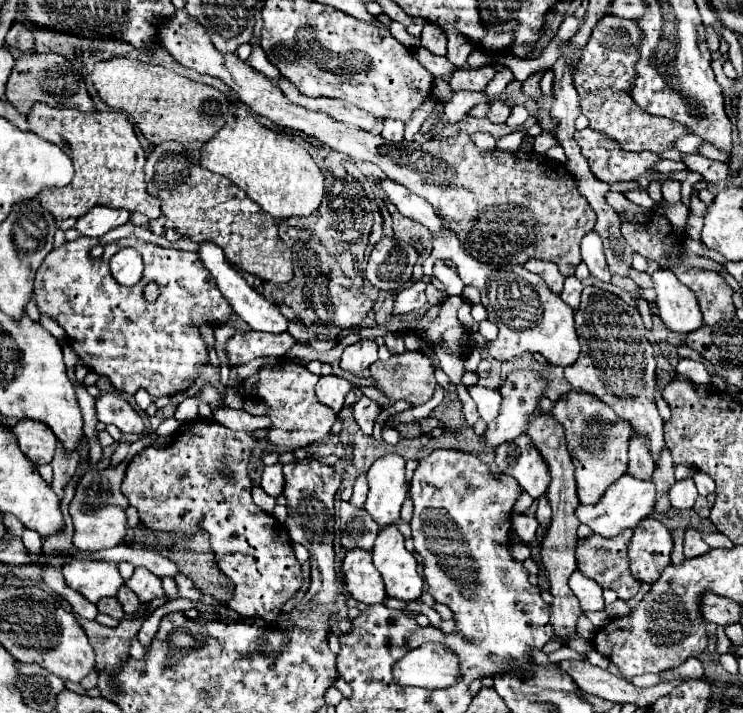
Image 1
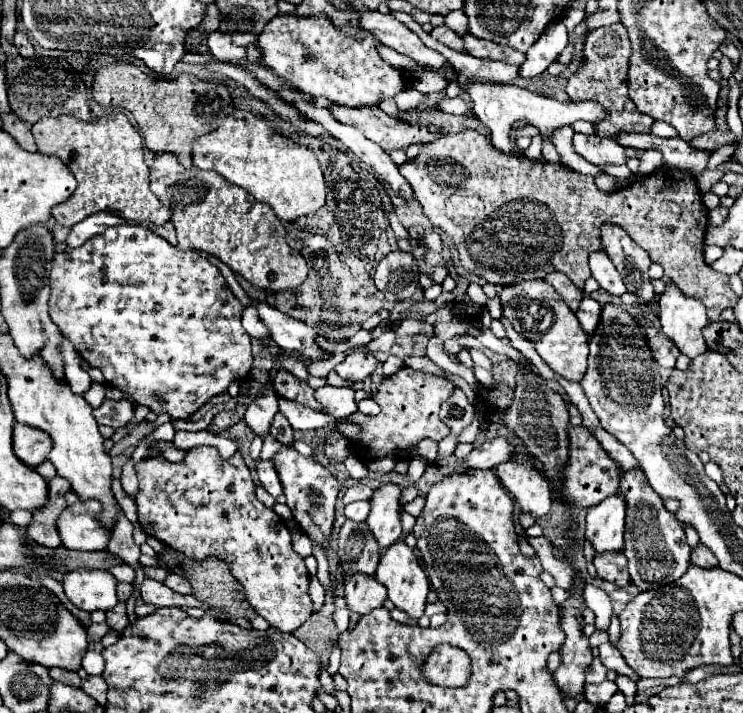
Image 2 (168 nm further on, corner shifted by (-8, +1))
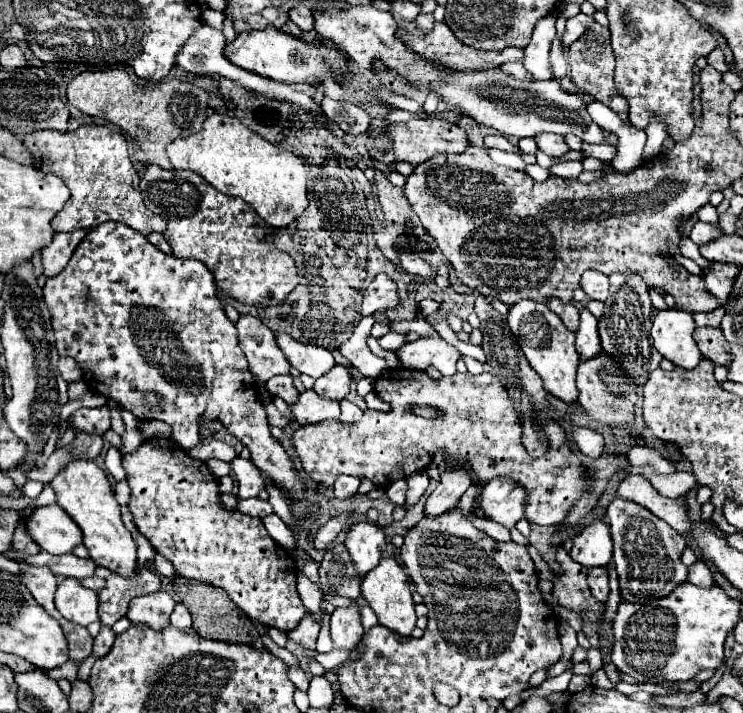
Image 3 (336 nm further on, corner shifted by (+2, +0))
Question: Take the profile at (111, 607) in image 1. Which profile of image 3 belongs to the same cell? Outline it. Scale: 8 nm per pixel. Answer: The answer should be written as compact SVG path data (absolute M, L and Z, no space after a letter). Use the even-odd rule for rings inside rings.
M102 626L98 638L94 640L94 658L104 658L110 652L110 648L112 648L114 638L116 636L114 636L112 628L110 626Z

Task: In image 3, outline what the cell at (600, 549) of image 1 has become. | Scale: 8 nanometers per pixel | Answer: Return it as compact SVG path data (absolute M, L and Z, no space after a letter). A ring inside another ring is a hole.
M600 568L600 570L588 570L588 586L590 586L592 596L604 604L604 602L608 600L608 594L610 594L606 568Z

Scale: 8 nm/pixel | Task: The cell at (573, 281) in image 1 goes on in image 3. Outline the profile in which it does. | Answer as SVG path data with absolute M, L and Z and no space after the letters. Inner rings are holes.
M582 308L580 312L580 330L576 332L576 350L580 354L582 360L590 360L596 358L602 350L600 350L600 338L596 334L596 318Z

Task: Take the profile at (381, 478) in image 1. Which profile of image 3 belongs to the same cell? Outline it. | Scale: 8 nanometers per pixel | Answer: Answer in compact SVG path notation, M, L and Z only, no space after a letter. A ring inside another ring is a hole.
M362 522L362 524L352 526L352 530L346 536L344 546L350 552L354 572L360 578L364 578L382 560L382 550L386 546L386 538L382 534L382 528Z

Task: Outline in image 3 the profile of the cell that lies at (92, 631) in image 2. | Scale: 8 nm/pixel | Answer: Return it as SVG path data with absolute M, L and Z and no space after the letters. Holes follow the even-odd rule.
M66 662L62 666L47 672L51 679L58 681L59 679L67 679L72 684L77 679L79 665L75 662Z

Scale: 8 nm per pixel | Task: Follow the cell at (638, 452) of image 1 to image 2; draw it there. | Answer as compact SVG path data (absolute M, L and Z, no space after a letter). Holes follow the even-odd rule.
M640 467L622 473L620 493L628 501L626 513L626 533L624 533L624 555L628 559L628 571L632 583L640 591L658 589L658 585L674 583L690 565L690 545L676 515L670 513L662 497L650 487L646 475Z

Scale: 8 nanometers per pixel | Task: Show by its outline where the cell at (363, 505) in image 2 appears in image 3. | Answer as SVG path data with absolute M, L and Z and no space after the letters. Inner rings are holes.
M348 514L346 516L338 516L338 518L330 518L316 534L314 538L314 548L316 550L328 550L332 546L332 542L338 538L338 534L342 532L342 528L348 524Z

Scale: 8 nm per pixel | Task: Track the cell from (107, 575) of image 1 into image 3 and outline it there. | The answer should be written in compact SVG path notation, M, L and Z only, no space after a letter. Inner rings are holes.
M66 578L54 598L56 610L70 622L78 626L88 626L98 620L98 606L96 606L96 592L80 586L76 578Z

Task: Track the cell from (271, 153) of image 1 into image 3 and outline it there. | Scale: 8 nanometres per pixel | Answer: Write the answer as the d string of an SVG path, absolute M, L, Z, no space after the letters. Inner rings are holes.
M214 112L204 120L198 134L170 142L166 154L172 168L192 170L218 192L242 198L272 228L288 226L308 206L308 170L302 158L266 142L236 118Z

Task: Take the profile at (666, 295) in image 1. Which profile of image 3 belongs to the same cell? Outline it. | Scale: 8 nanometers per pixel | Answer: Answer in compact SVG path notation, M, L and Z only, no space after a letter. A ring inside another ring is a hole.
M660 310L652 324L652 340L656 350L674 366L692 370L702 354L692 340L694 318L684 310Z

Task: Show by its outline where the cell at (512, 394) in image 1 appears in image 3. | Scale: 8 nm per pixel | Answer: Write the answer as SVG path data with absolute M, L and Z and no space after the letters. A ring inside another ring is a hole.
M464 468L444 470L438 488L426 500L424 516L426 518L436 518L436 516L452 512L458 506L462 494L468 490L470 484L472 484L472 480L470 480L468 470L464 470Z

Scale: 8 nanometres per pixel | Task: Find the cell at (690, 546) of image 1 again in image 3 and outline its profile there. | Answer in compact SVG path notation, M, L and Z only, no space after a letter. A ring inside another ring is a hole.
M696 562L690 566L690 572L688 572L688 582L692 582L694 586L700 586L700 588L710 588L714 586L714 578L712 578L712 572L708 570L706 564L702 562Z

